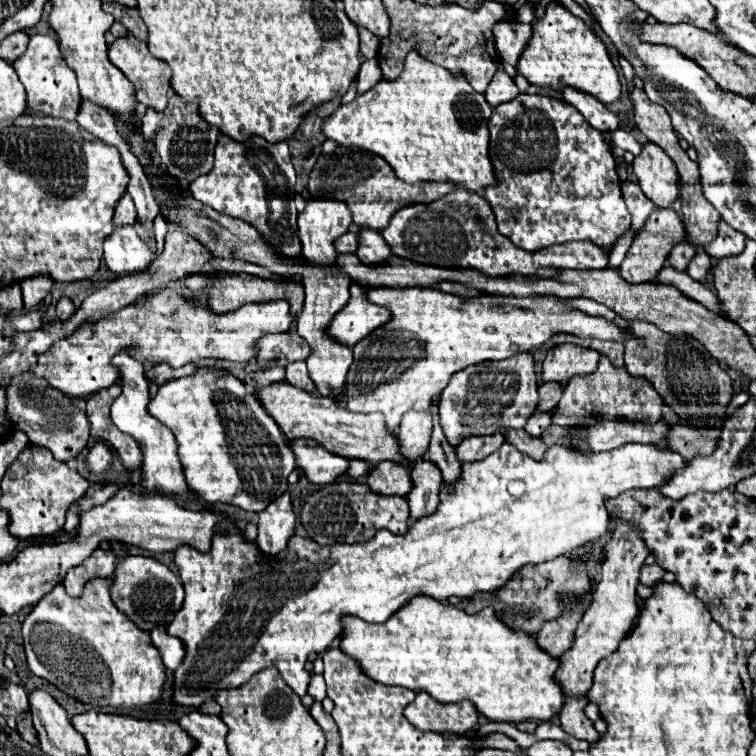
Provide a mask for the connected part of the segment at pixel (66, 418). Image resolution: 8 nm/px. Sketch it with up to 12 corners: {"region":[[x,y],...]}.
{"region":[[33,372],[7,384],[7,420],[59,462],[89,442],[79,404]]}

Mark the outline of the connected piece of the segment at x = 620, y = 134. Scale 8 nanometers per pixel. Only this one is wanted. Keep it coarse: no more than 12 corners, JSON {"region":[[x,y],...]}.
{"region":[[623,130],[613,132],[613,142],[617,148],[641,154],[641,142],[633,134]]}

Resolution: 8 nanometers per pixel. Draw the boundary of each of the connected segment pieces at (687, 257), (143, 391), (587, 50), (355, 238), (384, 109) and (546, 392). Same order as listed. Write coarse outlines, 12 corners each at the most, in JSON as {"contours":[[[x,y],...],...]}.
{"contours":[[[689,240],[675,244],[669,254],[669,264],[685,270],[695,254],[697,246]],[[113,356],[123,394],[111,406],[141,442],[145,492],[195,498],[173,432],[147,412],[145,366]],[[561,4],[533,22],[517,70],[529,84],[611,104],[605,44]],[[359,228],[337,240],[337,252],[355,254],[359,246]],[[405,60],[323,122],[395,176],[497,182],[493,110],[463,76]],[[559,384],[539,386],[539,412],[555,410],[561,398]]]}

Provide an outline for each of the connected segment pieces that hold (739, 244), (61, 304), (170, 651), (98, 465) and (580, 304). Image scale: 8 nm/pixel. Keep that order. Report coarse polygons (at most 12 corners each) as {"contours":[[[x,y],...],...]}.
{"contours":[[[719,220],[719,234],[703,250],[711,258],[741,254],[745,236]],[[69,298],[57,302],[59,320],[69,320],[75,306]],[[163,626],[149,632],[163,666],[175,670],[185,656],[181,640]],[[105,444],[89,450],[89,472],[103,474],[111,464],[111,452]],[[569,298],[573,304],[581,312],[591,316],[603,316],[615,320],[611,308],[589,300],[589,298]]]}

